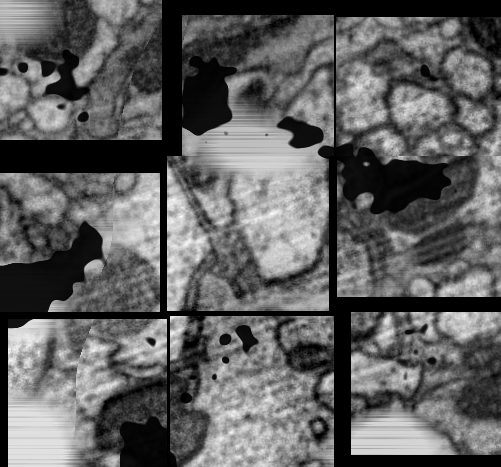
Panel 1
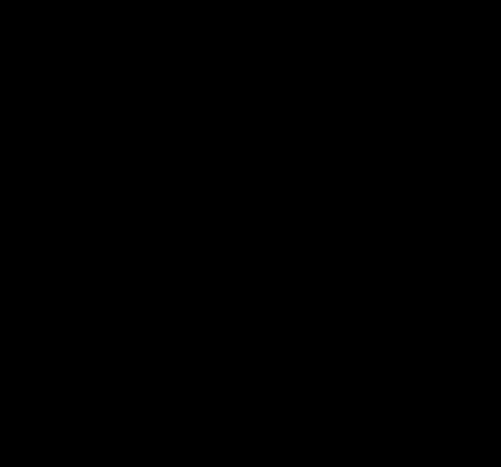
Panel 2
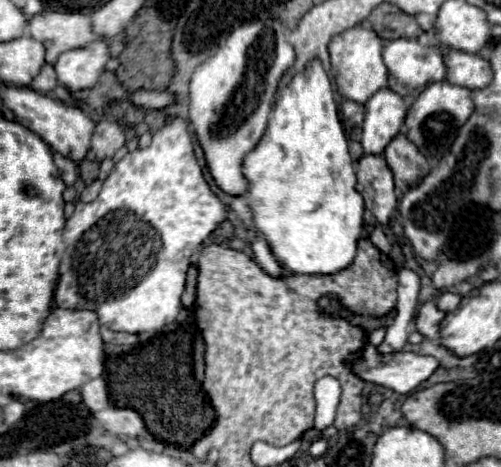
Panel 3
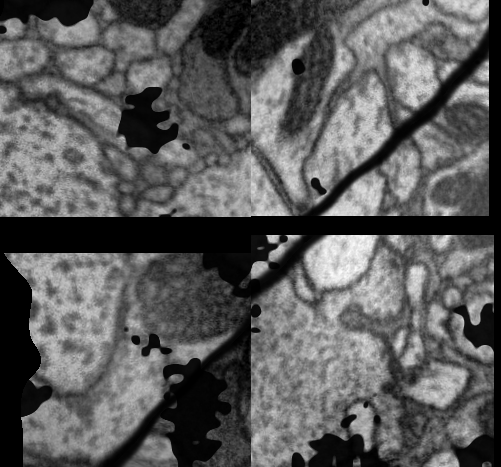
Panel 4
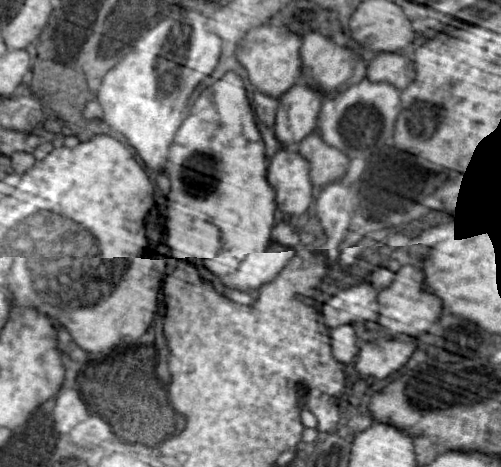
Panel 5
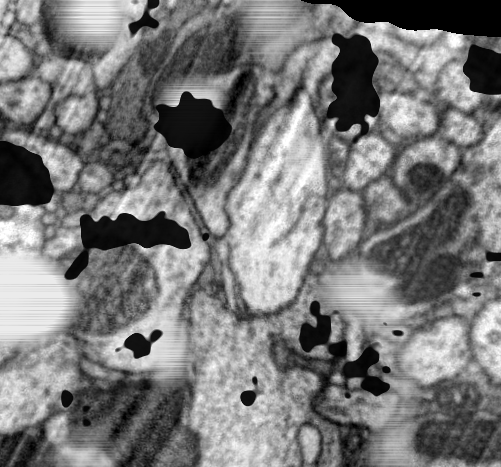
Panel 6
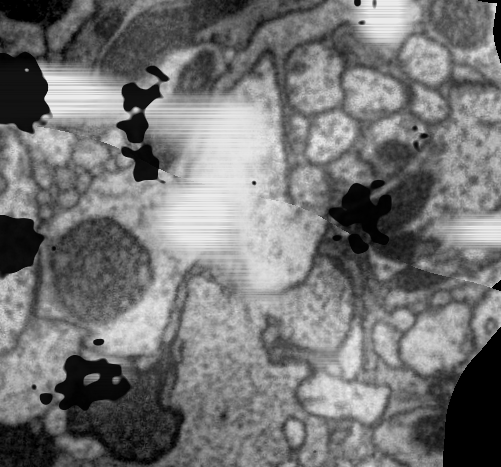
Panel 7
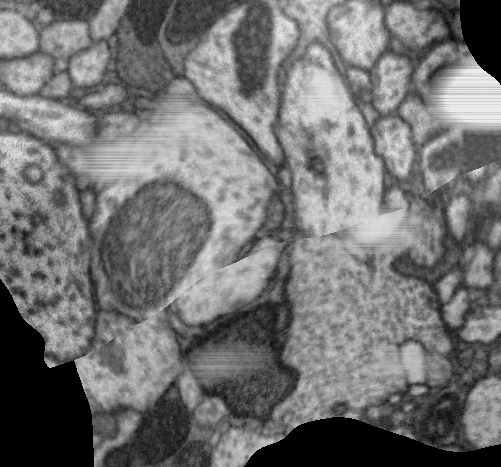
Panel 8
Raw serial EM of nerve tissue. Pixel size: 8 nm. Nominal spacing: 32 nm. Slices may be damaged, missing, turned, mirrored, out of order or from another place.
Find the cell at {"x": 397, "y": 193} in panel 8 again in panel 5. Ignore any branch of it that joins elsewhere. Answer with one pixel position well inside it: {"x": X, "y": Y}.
{"x": 285, "y": 233}

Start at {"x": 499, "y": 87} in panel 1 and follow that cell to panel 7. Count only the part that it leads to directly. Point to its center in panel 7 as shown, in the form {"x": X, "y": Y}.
{"x": 461, "y": 74}

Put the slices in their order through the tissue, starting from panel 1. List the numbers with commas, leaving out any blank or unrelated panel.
1, 7, 6, 3, 4, 8, 5

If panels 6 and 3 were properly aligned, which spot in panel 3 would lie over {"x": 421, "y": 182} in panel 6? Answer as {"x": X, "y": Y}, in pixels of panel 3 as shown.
{"x": 437, "y": 131}

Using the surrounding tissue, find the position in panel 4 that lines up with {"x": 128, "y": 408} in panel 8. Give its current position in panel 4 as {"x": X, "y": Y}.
{"x": 84, "y": 462}

